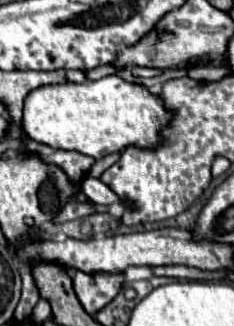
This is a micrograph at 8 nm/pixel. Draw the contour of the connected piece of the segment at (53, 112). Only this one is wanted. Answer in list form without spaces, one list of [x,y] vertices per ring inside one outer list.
[[[112,74],[102,80],[50,84],[32,90],[24,100],[22,132],[34,142],[48,144],[56,150],[76,150],[98,160],[106,154],[122,152],[126,146],[154,148],[160,142],[160,128],[170,116],[160,96]]]

